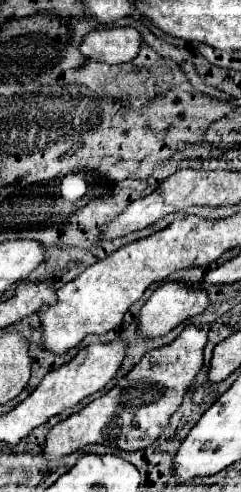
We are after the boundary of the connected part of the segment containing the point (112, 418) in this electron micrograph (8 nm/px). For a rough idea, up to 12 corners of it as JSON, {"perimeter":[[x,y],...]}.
{"perimeter":[[188,325],[50,429],[42,453],[150,447],[204,359]]}

